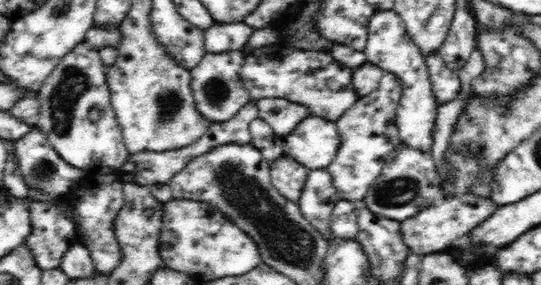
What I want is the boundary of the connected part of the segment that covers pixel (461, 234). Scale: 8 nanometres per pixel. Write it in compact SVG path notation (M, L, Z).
M470 192L457 197L442 197L414 217L400 221L400 235L411 253L428 255L446 252L450 246L463 241L473 228L492 216L498 208L491 197L481 198Z

